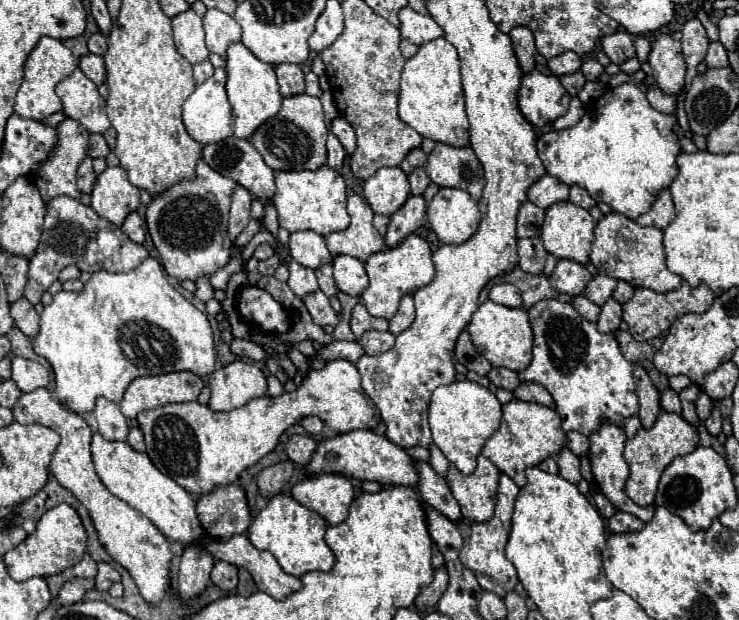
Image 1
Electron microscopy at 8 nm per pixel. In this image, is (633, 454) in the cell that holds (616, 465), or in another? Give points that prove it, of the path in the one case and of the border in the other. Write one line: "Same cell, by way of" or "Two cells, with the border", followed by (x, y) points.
Two cells, with the border (627, 439), (623, 455), (624, 460), (626, 460), (630, 467), (630, 476), (626, 480), (624, 492), (638, 506), (646, 507), (653, 505)

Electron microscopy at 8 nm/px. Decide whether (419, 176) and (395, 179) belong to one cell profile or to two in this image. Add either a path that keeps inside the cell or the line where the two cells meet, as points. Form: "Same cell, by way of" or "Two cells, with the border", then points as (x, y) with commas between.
Two cells, with the border (407, 175), (408, 182), (410, 183), (411, 195)

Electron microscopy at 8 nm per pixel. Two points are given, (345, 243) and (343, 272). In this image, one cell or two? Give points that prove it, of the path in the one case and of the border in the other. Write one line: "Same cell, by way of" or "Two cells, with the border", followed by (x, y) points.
Two cells, with the border (333, 257), (348, 255), (353, 256), (354, 258), (360, 260), (360, 262), (364, 263)

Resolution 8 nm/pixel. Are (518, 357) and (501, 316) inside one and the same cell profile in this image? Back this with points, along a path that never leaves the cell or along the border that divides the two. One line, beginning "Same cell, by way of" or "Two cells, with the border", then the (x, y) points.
Same cell, by way of (516, 343)

